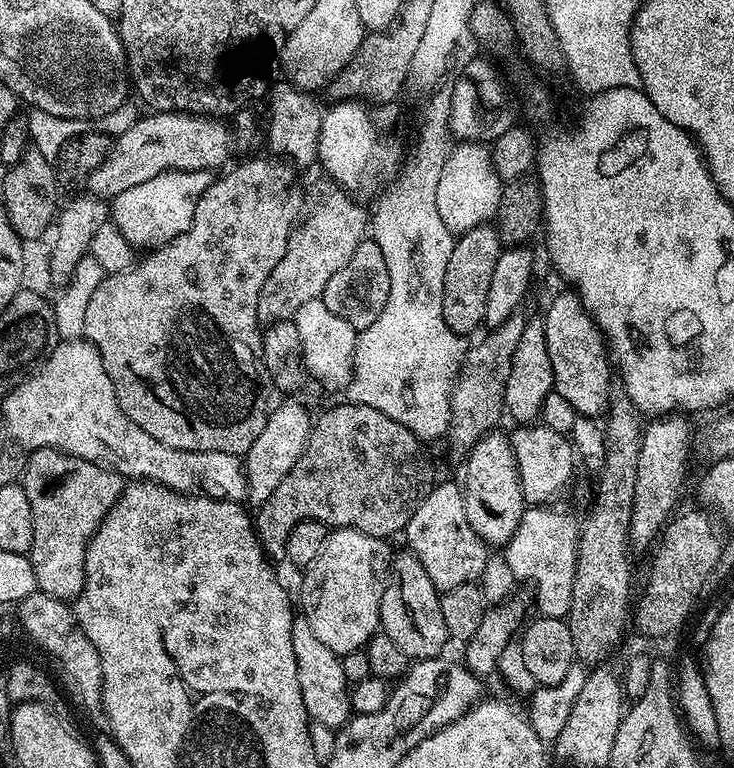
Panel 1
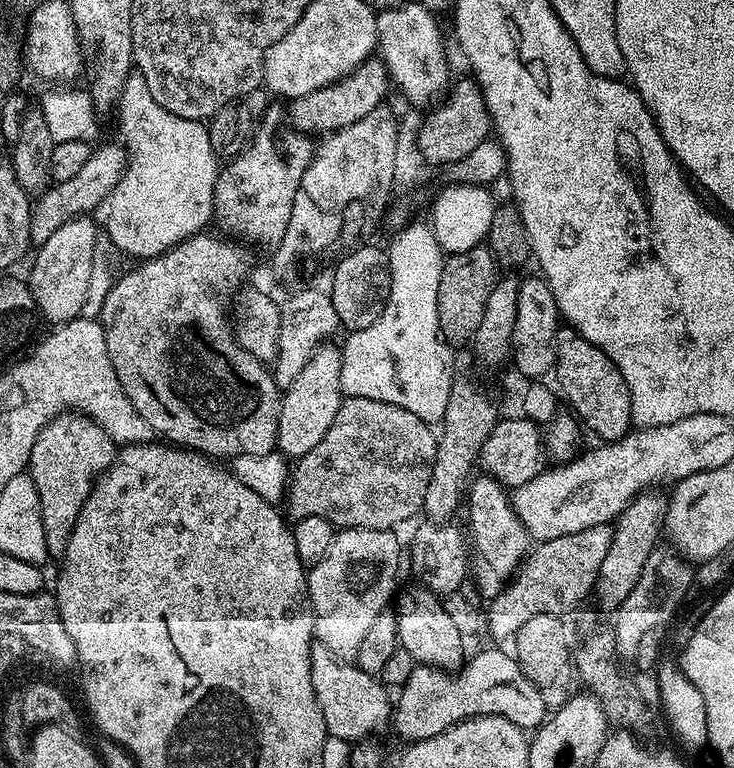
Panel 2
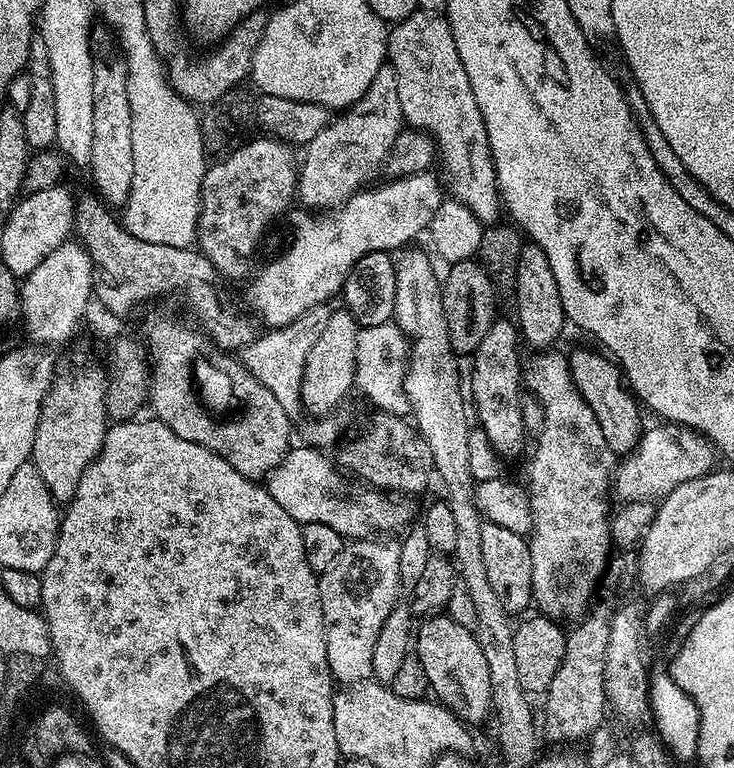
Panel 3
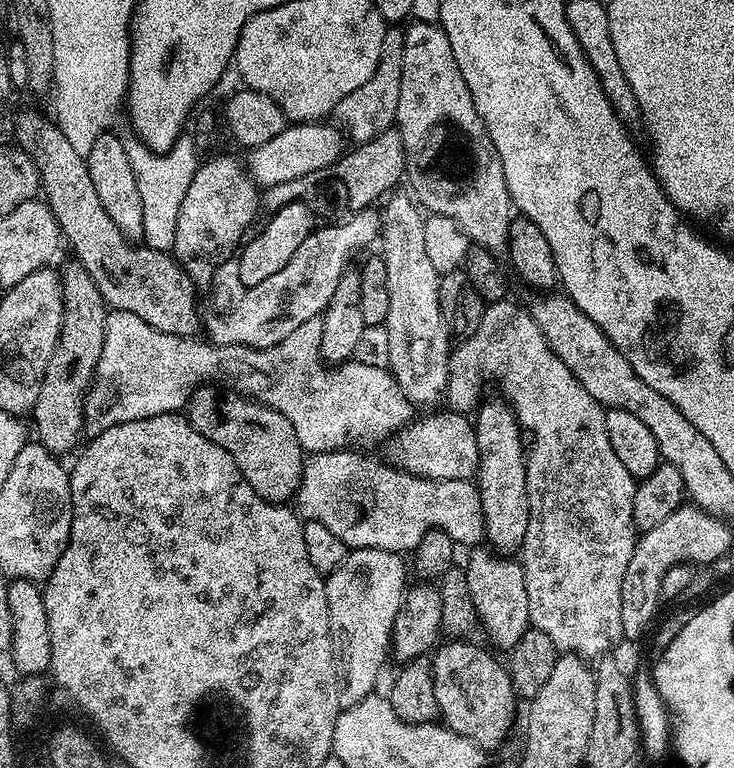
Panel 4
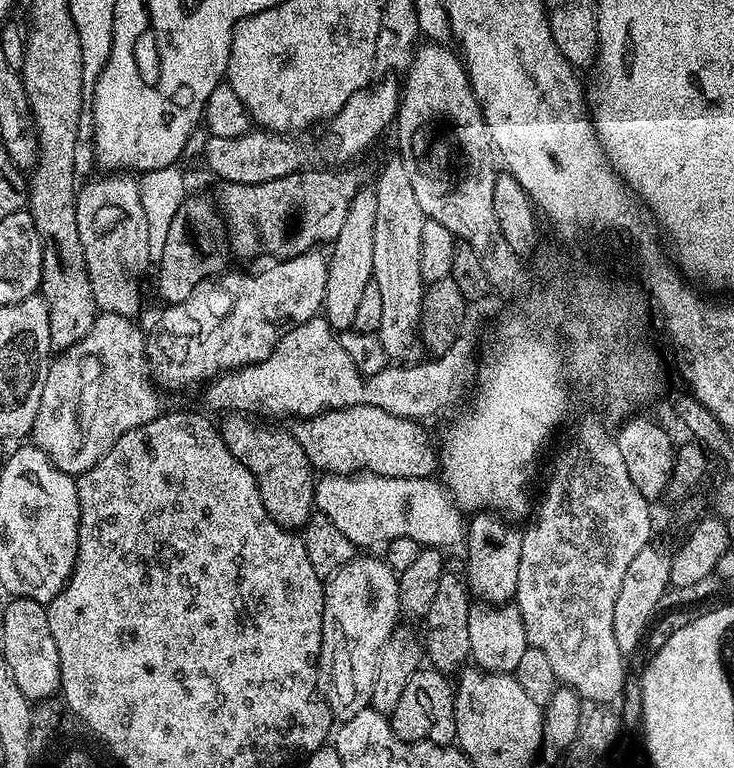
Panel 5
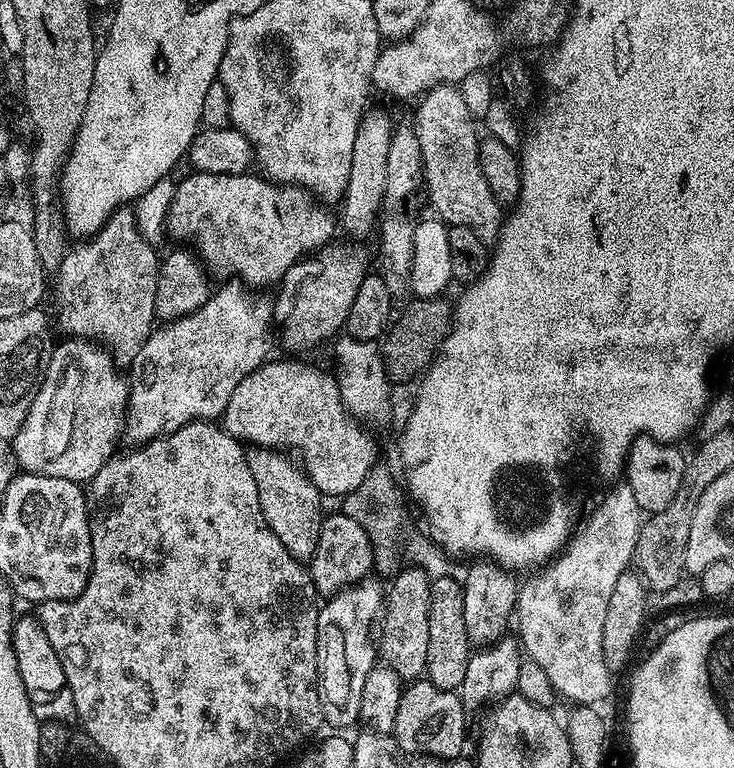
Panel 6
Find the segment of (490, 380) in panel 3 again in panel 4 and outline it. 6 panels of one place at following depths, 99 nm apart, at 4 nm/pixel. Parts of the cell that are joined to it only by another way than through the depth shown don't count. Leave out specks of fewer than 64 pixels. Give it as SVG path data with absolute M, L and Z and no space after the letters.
M485 399L474 412L480 455L478 487L484 515L484 540L499 553L512 554L522 548L528 522L526 440L520 437L522 425L511 403L507 399L499 399Z

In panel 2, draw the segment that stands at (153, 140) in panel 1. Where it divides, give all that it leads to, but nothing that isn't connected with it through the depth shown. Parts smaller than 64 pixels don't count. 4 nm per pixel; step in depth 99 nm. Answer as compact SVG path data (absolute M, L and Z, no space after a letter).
M104 144L97 147L92 153L92 157L74 174L74 178L66 178L66 182L61 184L53 183L35 197L31 205L31 222L29 226L32 235L31 243L39 246L58 230L66 222L70 222L75 216L95 213L95 208L105 203L108 197L121 187L128 170L128 153L123 147L116 144Z

